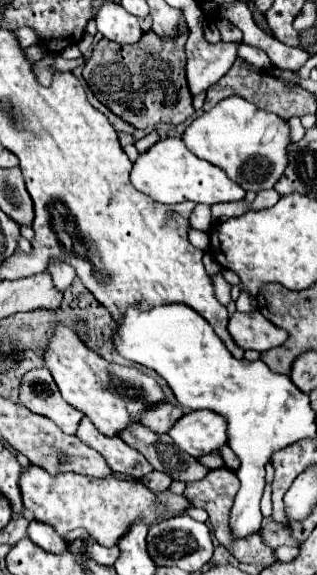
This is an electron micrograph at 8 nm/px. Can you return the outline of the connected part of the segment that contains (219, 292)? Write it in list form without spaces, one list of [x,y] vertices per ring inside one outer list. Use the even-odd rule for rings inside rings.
[[[221,271],[211,276],[215,286],[215,295],[219,303],[226,306],[231,301],[231,285],[222,277]]]

